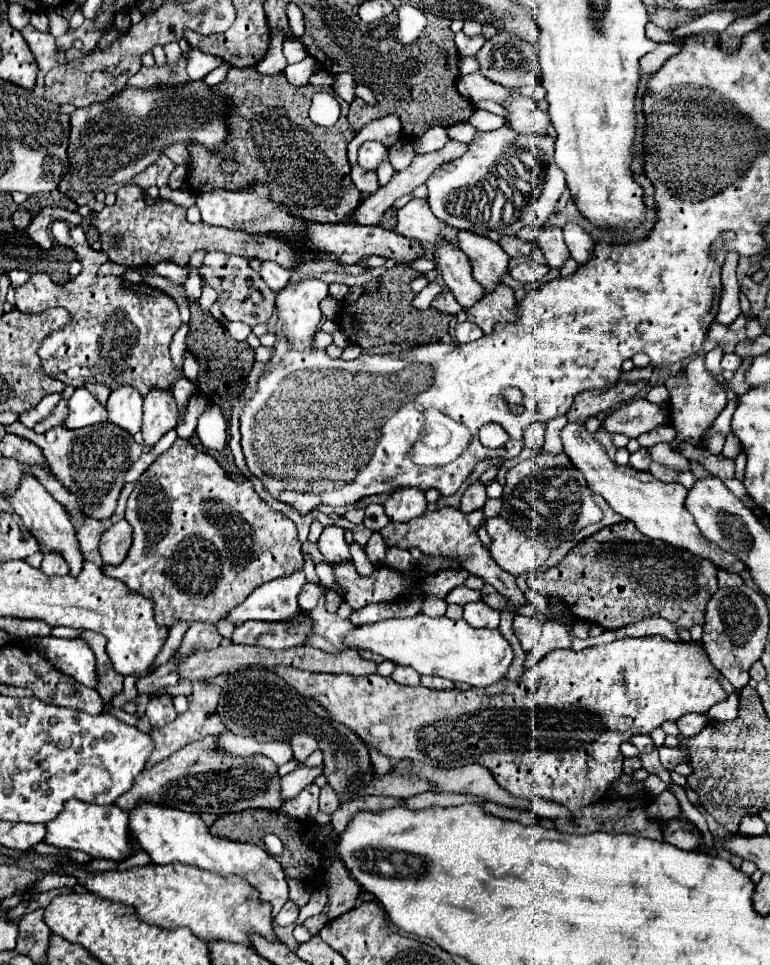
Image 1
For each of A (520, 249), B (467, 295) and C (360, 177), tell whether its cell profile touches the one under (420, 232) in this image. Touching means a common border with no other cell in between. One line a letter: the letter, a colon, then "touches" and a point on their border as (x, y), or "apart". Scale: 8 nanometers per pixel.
A: apart
B: touches (447, 239)
C: apart

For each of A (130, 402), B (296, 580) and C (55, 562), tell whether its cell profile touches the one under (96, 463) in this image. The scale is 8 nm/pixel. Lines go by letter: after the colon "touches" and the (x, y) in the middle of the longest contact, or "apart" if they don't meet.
A: touches (120, 427)
B: apart
C: apart

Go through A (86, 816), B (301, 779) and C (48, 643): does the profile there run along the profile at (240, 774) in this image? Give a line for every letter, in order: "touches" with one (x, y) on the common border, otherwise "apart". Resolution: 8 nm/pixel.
A: touches (120, 807)
B: touches (281, 788)
C: apart

